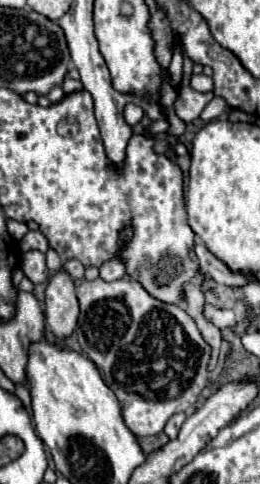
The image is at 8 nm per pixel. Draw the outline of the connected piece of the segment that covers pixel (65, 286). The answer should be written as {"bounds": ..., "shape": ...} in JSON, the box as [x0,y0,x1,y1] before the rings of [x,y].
{"bounds":[45,268,79,338],"shape":[[[65,268],[55,272],[47,282],[45,318],[47,326],[57,338],[67,338],[77,326],[79,302],[75,296],[73,278],[67,274]]]}

